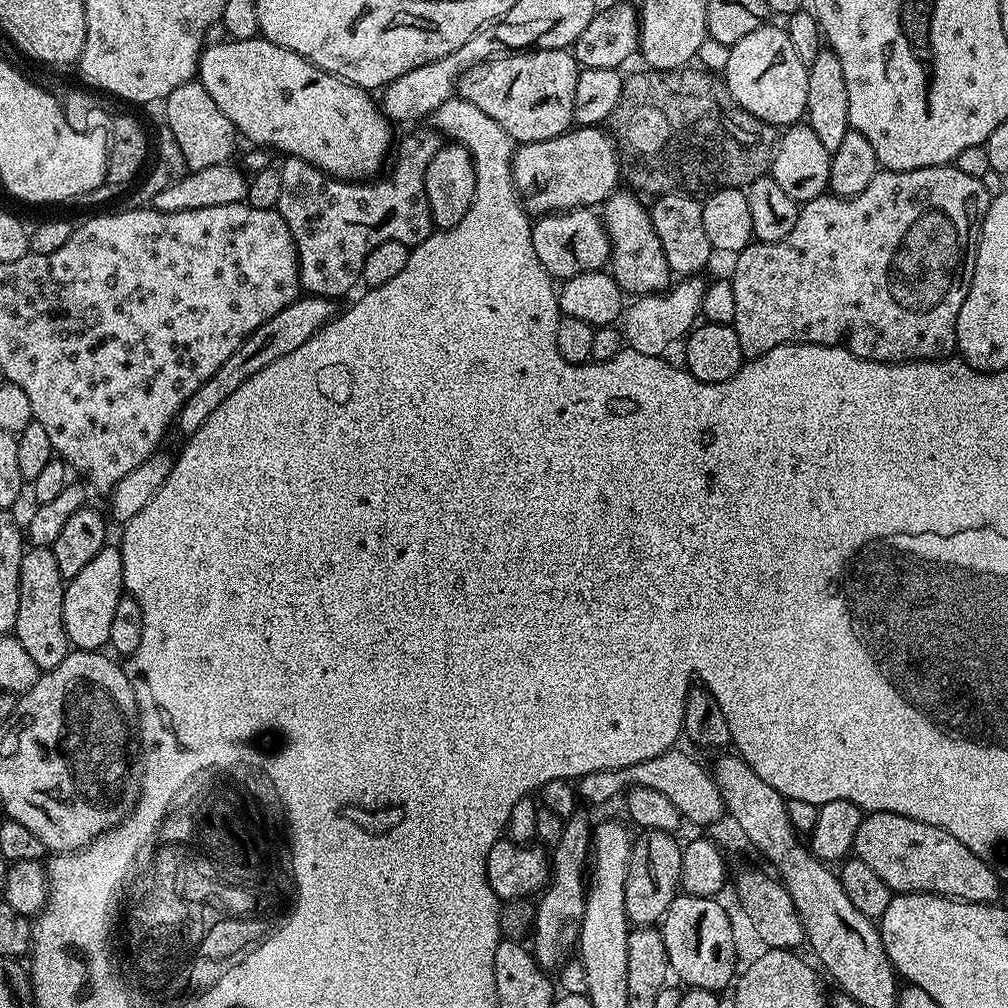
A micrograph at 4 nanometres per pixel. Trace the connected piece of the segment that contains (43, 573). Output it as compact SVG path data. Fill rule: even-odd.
M29 547L23 556L19 572L19 606L17 636L28 648L70 648L63 621L63 594L66 581L58 568L51 548Z

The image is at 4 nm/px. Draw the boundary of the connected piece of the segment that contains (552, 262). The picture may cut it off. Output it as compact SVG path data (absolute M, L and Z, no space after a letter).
M591 207L570 208L567 212L545 214L533 223L532 237L538 262L557 281L563 282L575 275L601 271L609 263L612 242L608 239L603 219L592 212L595 211Z

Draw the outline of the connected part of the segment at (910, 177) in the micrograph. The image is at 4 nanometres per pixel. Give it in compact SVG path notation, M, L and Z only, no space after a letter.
M955 166L919 168L909 172L876 171L870 184L857 196L836 196L825 194L807 200L800 205L798 222L794 230L778 242L747 244L741 252L735 253L736 265L730 279L734 286L734 322L732 327L738 334L745 357L755 358L774 350L783 344L835 344L849 348L855 356L877 360L883 364L898 364L909 360L943 360L953 355L956 346L956 323L958 310L966 302L976 261L976 243L980 240L980 227L988 209L990 197L982 180L962 174Z

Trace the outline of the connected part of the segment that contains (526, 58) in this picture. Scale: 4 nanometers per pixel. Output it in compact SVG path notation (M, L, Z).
M536 48L535 50L516 50L511 54L500 54L489 58L482 64L475 64L460 75L458 85L459 99L478 106L478 110L490 114L514 142L529 144L558 138L563 132L573 127L574 121L574 86L578 86L580 65L575 55L566 48Z

